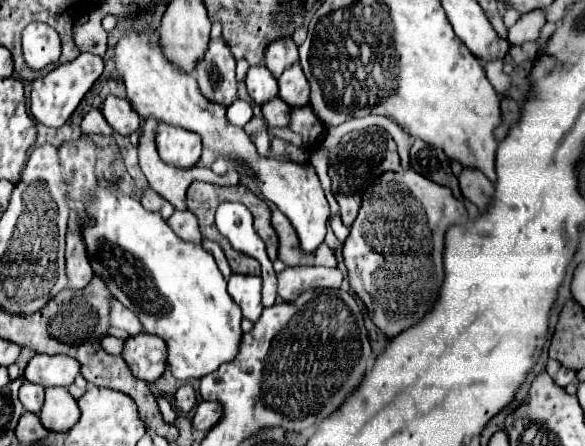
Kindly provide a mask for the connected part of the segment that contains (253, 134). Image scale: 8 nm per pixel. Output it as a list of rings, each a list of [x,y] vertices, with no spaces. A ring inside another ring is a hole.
[[[253,117],[247,125],[245,125],[249,137],[253,139],[255,147],[257,147],[257,153],[259,155],[269,155],[269,133],[267,133],[267,125],[263,123],[263,119],[257,119]]]

